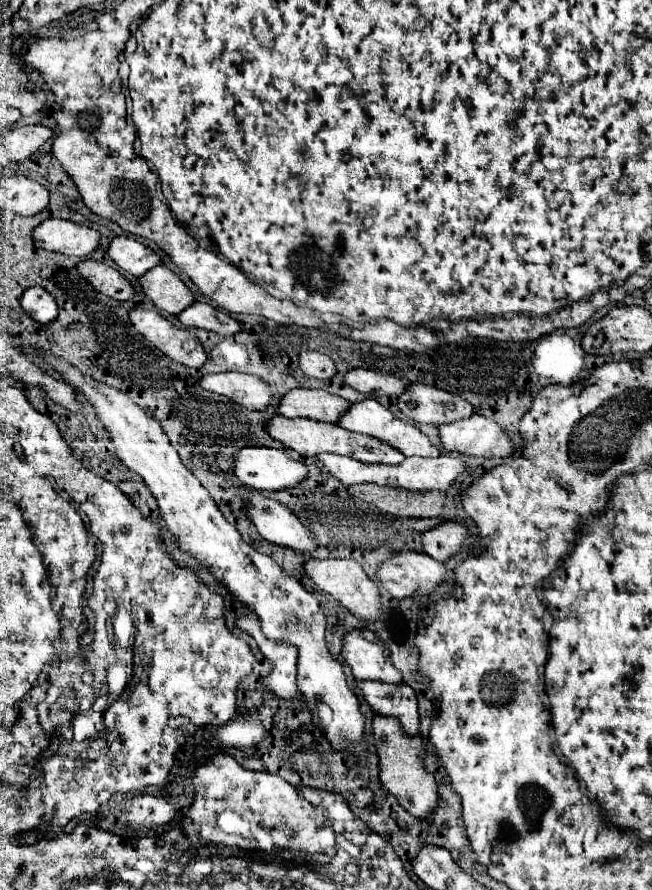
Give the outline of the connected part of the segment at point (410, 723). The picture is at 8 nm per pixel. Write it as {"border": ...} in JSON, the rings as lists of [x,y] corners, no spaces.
{"border":[[[357,682],[365,702],[373,712],[381,716],[393,716],[409,734],[419,732],[417,696],[407,684],[385,684],[385,682]]]}

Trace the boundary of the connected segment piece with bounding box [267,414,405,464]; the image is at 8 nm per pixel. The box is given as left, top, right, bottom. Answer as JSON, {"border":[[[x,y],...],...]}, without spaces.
{"border":[[[275,414],[271,418],[271,422],[267,424],[267,432],[273,440],[281,442],[285,448],[291,448],[295,452],[299,452],[301,456],[317,456],[321,452],[335,452],[335,454],[343,454],[343,456],[351,456],[357,458],[361,462],[373,462],[373,464],[401,464],[405,460],[405,456],[389,446],[383,444],[381,440],[373,440],[371,436],[363,436],[363,434],[355,434],[355,432],[347,432],[345,428],[337,426],[337,424],[325,424],[325,422],[317,422],[317,420],[307,420],[307,418],[285,418],[281,414]]]}

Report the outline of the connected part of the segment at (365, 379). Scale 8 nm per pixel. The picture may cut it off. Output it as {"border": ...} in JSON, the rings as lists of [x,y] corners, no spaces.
{"border":[[[353,368],[345,372],[343,380],[347,386],[371,396],[399,396],[401,390],[405,390],[407,386],[407,382],[403,382],[397,376],[379,374],[367,368]]]}

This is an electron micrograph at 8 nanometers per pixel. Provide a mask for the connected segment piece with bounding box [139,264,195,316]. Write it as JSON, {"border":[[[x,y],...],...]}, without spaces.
{"border":[[[159,264],[151,268],[147,274],[139,278],[139,284],[145,292],[145,296],[163,312],[177,316],[181,310],[185,310],[195,298],[191,290],[183,284],[183,280],[171,272],[167,266]]]}

